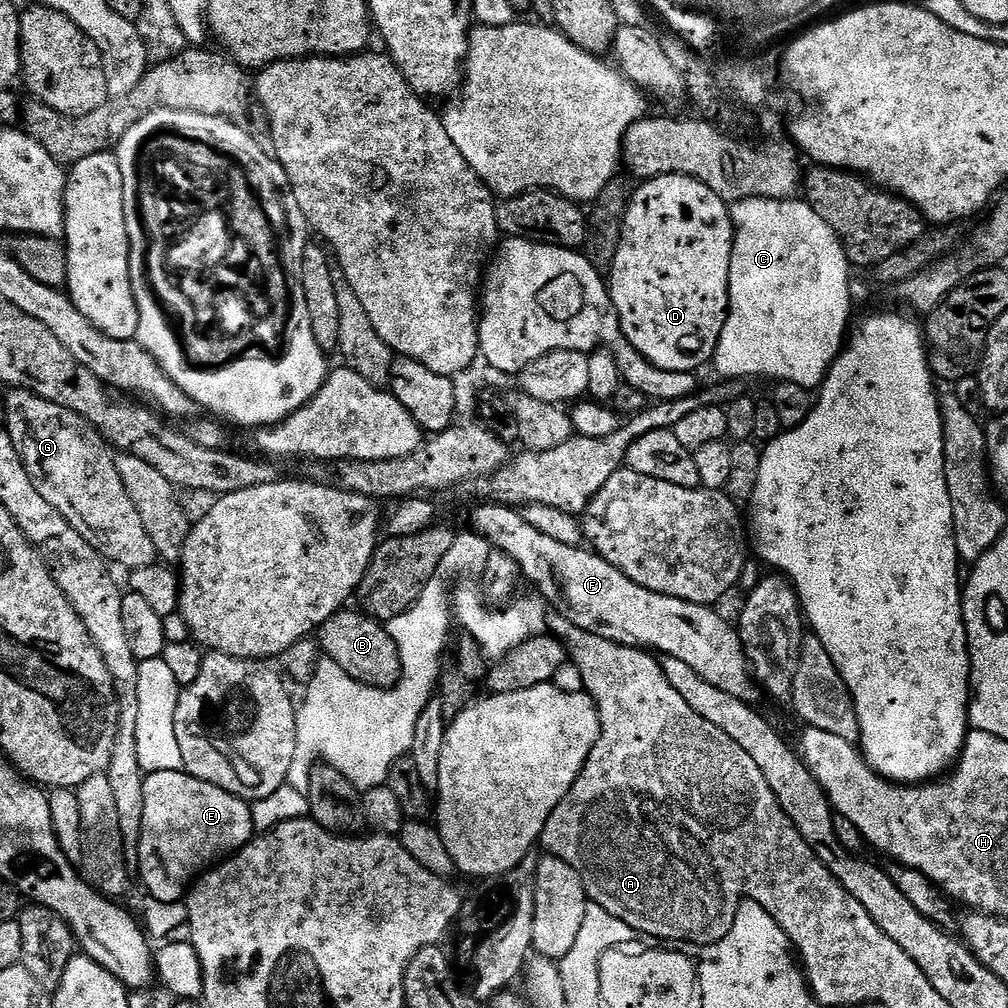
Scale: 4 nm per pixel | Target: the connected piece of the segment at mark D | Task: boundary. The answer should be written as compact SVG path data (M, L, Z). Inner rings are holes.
M670 174L659 176L653 180L643 181L632 194L632 201L628 203L628 213L624 219L622 238L618 246L618 254L612 263L612 271L607 277L608 291L612 294L612 301L618 310L620 328L624 337L656 368L667 372L690 372L695 373L704 363L711 361L716 354L718 338L722 334L722 326L728 317L728 287L730 286L730 258L732 257L732 238L734 229L732 227L732 214L729 205L724 203L710 186L698 182L689 176Z

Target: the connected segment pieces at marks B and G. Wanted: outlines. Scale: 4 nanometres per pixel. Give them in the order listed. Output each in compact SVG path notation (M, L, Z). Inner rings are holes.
M363 611L335 612L318 629L320 651L329 660L333 660L352 680L359 684L368 684L372 688L395 688L400 681L400 655L394 638L390 638L387 627L381 621L372 619Z
M13 388L7 394L9 396L4 400L4 420L2 420L2 424L3 427L7 428L10 442L14 446L14 450L18 450L18 458L26 466L35 488L38 489L38 494L42 494L42 498L46 498L46 502L50 502L50 506L54 506L54 510L58 510L58 514L62 514L66 518L66 522L70 522L70 526L74 526L74 530L78 530L78 534L82 534L82 538L86 542L90 542L90 546L96 548L99 556L103 556L105 560L113 565L121 564L124 570L133 572L142 566L150 566L157 563L158 557L154 550L154 542L150 542L150 534L146 534L146 526L142 526L142 517L138 515L138 510L134 510L134 502L130 502L130 498L126 494L126 486L122 486L122 478L118 478L116 456L108 441L92 425L87 424L81 416L66 410L62 406L58 406L54 402L50 402L46 398L35 396L33 392L27 392L21 388Z

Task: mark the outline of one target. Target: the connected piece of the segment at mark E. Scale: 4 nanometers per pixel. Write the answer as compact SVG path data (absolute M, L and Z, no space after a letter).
M162 770L147 773L144 777L144 797L146 810L142 813L138 871L148 887L147 895L158 902L183 901L201 873L211 869L229 853L239 852L253 839L252 804L218 786L210 786L210 782L202 782L185 771Z

